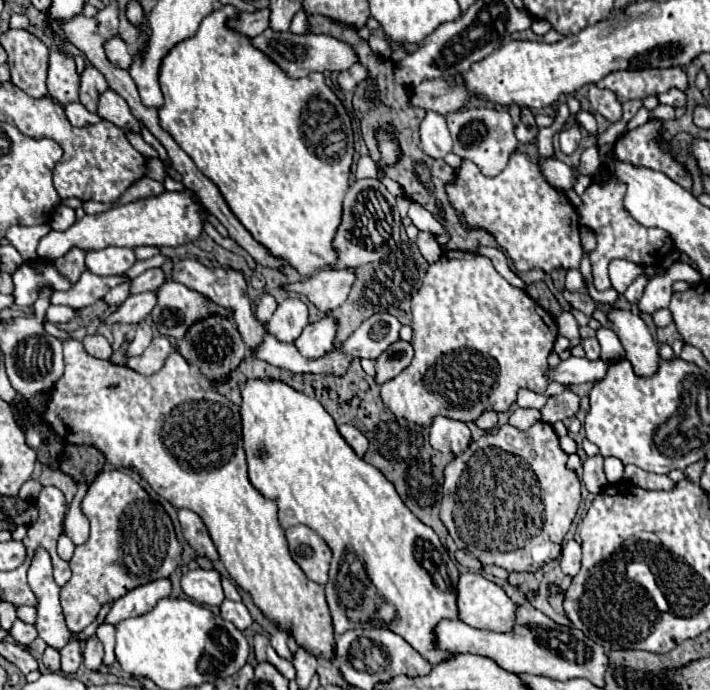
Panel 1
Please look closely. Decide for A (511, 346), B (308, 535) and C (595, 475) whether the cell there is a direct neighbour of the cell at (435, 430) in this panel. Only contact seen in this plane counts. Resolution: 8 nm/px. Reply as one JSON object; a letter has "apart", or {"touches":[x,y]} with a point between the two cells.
{"A":{"touches":[446,416]},"B":"apart","C":"apart"}

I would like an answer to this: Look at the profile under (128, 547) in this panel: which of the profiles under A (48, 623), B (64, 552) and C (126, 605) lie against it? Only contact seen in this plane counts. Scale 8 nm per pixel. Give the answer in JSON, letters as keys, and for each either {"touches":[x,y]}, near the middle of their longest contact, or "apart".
{"A":{"touches":[64,615]},"B":{"touches":[73,553]},"C":{"touches":[139,586]}}

